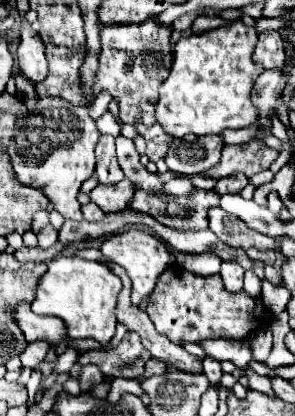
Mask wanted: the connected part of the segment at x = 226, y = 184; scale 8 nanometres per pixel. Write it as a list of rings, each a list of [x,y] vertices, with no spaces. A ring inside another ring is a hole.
[[[233,173],[229,177],[219,179],[217,185],[215,185],[215,191],[219,195],[223,195],[223,193],[239,193],[247,183],[249,183],[249,179],[243,173]]]

